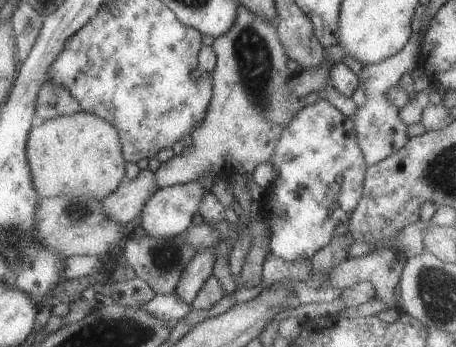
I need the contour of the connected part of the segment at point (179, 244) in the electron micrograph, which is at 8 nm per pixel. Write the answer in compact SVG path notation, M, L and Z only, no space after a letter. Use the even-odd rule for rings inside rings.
M135 231L125 240L125 256L137 275L144 279L157 294L176 294L188 266L202 251L188 239L188 233L171 238L157 238L148 233Z

